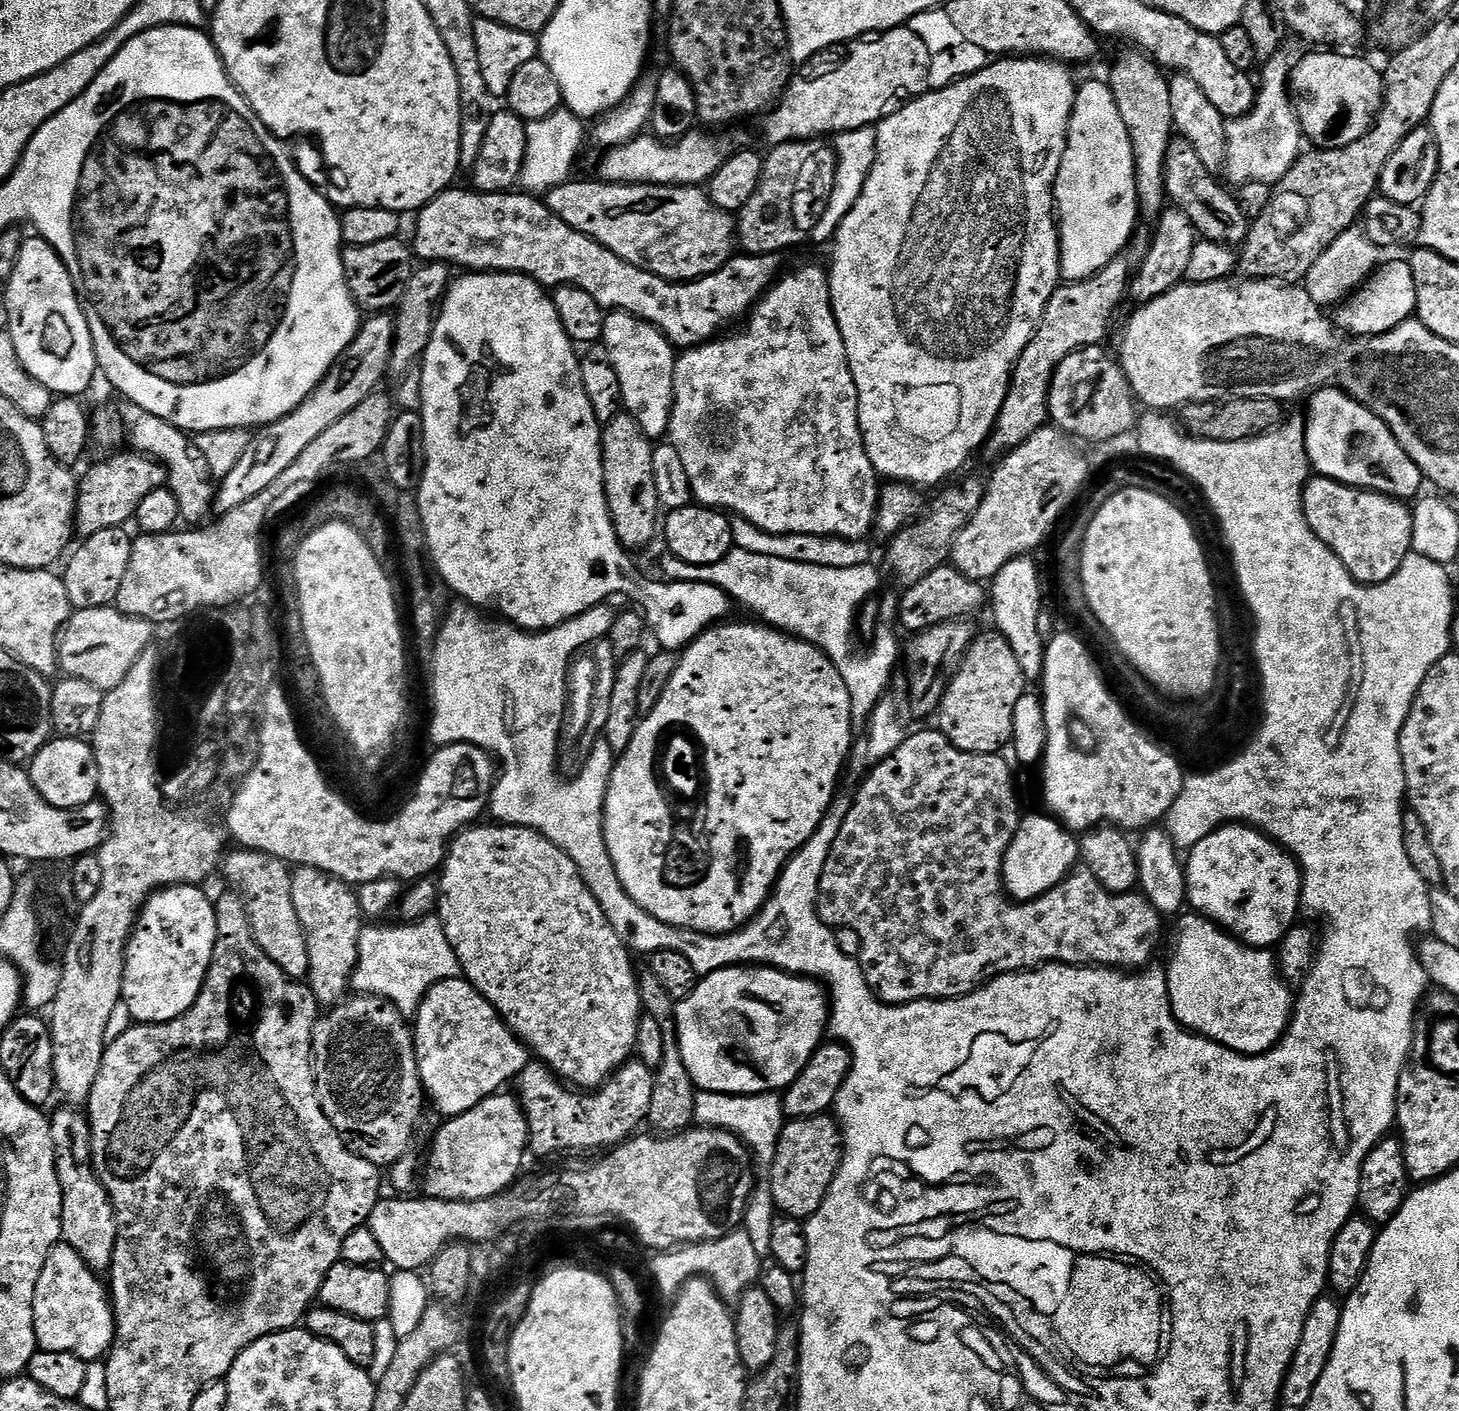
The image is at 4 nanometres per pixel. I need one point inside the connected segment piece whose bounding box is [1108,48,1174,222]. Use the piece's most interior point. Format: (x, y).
(1142, 92)

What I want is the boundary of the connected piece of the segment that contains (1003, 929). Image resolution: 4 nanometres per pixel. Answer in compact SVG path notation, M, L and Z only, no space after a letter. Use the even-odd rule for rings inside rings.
M939 730L905 735L904 741L884 760L871 765L872 773L860 784L851 797L849 813L839 821L840 829L831 837L826 866L818 882L816 913L821 924L833 930L849 928L860 939L858 963L868 988L881 1004L913 1004L919 1000L956 1000L968 996L977 988L1008 972L1023 972L1041 964L1079 964L1117 970L1143 970L1153 963L1152 951L1160 936L1162 916L1151 906L1147 898L1135 891L1124 895L1108 892L1087 870L1075 873L1074 878L1054 886L1037 900L1013 902L1006 895L1002 883L1002 849L1012 840L1012 834L1020 823L1021 813L1016 813L1016 788L1012 785L1012 772L1000 754L964 753L948 741Z

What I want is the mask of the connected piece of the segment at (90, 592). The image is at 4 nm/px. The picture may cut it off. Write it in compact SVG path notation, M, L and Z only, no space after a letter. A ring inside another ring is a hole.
M123 527L100 530L81 541L77 552L72 557L67 557L68 565L62 571L62 579L73 609L106 608L115 601L132 549L132 540L124 532L126 531Z

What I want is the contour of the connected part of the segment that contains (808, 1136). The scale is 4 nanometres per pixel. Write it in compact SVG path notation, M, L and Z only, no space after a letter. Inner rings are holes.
M823 1114L800 1119L789 1119L777 1140L772 1168L773 1202L777 1213L792 1216L801 1222L807 1221L822 1206L826 1194L840 1169L840 1158L844 1154L844 1137L840 1135L840 1125L831 1115Z

